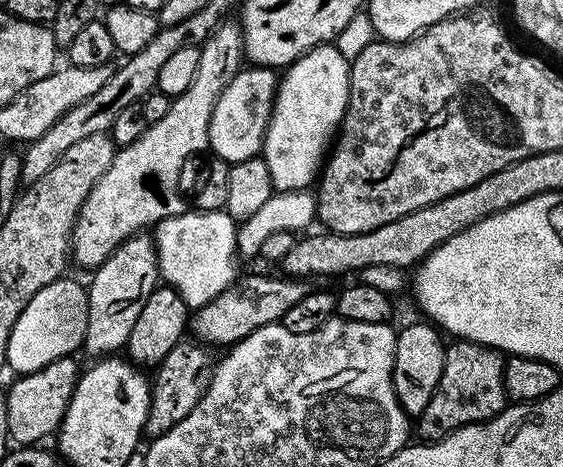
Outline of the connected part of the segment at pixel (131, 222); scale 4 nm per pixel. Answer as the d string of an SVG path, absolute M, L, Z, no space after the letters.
M224 21L207 39L203 46L199 47L201 53L201 65L197 65L197 77L185 93L174 96L171 101L169 113L161 117L161 121L150 124L137 141L133 141L127 147L116 150L109 169L93 185L89 197L79 210L79 216L75 222L75 228L71 230L71 253L70 258L75 259L83 267L94 269L106 261L113 252L127 239L154 228L162 219L168 219L174 215L182 215L188 210L189 203L183 200L179 192L179 178L183 175L183 166L187 163L190 155L198 151L208 150L207 138L209 137L209 117L213 117L213 105L217 105L217 97L233 81L233 77L244 66L243 32L238 22Z

